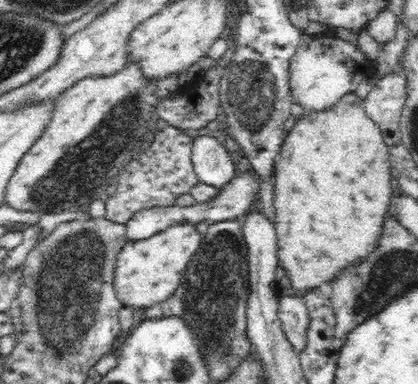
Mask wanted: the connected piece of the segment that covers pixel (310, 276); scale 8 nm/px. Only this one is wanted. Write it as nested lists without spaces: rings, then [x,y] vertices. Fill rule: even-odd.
[[[352,92],[350,95],[344,96],[331,108],[330,111],[323,111],[322,114],[309,115],[300,113],[297,117],[297,122],[294,127],[286,134],[281,146],[279,160],[275,163],[275,182],[273,184],[274,194],[274,212],[276,213],[276,233],[279,245],[280,266],[288,272],[290,284],[296,290],[295,294],[304,296],[306,292],[318,288],[324,282],[332,282],[334,278],[338,278],[338,274],[348,268],[358,264],[362,258],[366,258],[370,252],[374,252],[378,246],[379,239],[383,233],[385,220],[388,219],[389,209],[391,208],[392,190],[392,173],[391,160],[388,150],[388,145],[384,141],[383,132],[380,131],[379,125],[375,123],[367,115],[363,107],[363,99]]]

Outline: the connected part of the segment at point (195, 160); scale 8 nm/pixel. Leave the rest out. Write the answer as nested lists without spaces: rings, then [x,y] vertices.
[[[195,135],[191,159],[200,183],[221,187],[236,174],[236,157],[223,143],[210,144],[206,136]]]

